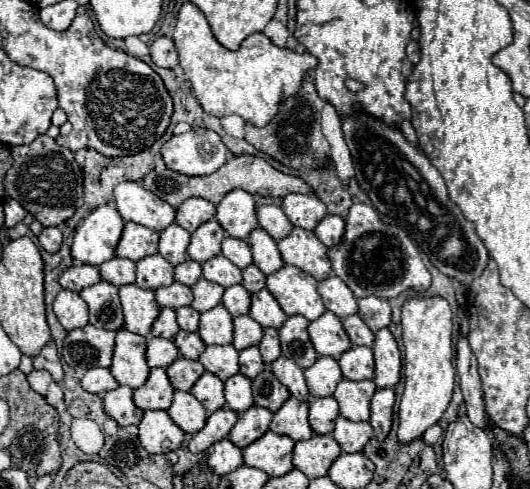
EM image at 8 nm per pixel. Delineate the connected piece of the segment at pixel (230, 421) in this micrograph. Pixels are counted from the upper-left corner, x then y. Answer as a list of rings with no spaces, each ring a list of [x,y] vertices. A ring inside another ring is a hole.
[[[221,407],[221,409],[213,411],[207,417],[205,427],[191,437],[191,441],[187,445],[189,451],[191,453],[203,453],[203,451],[207,451],[213,443],[225,439],[235,423],[237,423],[237,413],[231,411],[229,407]]]

